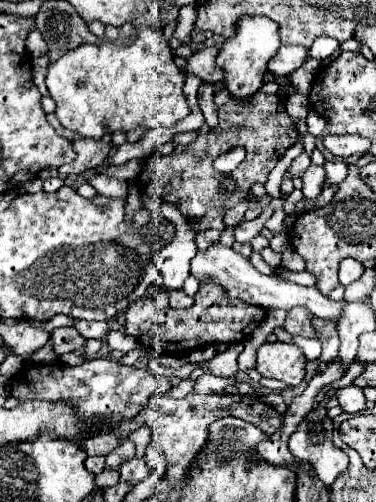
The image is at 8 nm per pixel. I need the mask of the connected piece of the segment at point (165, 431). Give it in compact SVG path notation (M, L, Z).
M155 392L149 399L148 405L136 418L124 422L118 430L112 430L108 434L98 434L82 440L84 450L88 456L108 456L122 440L141 426L150 426L152 430L152 439L155 446L161 446L166 456L166 480L170 486L186 484L188 482L188 470L196 456L206 448L208 444L208 426L224 416L240 416L246 422L252 422L256 428L262 428L266 434L274 434L282 426L282 414L278 414L272 406L262 402L256 396L220 396L220 394L188 394L182 400L170 398Z

